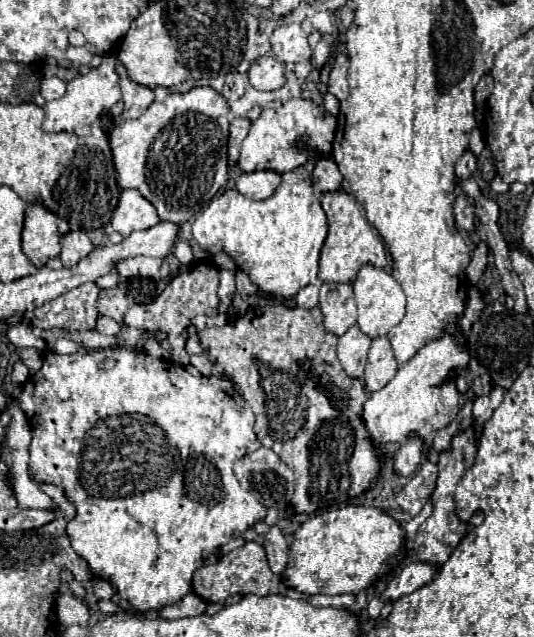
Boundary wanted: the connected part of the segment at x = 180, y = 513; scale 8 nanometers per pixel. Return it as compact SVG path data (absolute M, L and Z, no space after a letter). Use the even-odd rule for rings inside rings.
M112 347L104 351L74 353L74 355L52 353L42 363L40 371L30 375L30 379L24 383L20 391L20 409L34 425L32 441L28 447L28 453L30 453L28 467L30 467L32 479L36 483L50 483L50 485L60 487L66 499L70 501L70 505L74 507L74 517L68 521L68 537L72 541L72 549L88 563L90 571L96 577L110 581L116 587L118 595L142 613L156 611L156 609L162 609L166 605L180 601L190 591L190 579L192 579L194 569L198 569L202 563L214 563L216 549L220 545L228 543L234 535L242 533L246 527L252 527L256 521L262 521L266 515L266 509L252 497L250 491L246 491L238 483L232 471L234 461L244 457L250 451L256 451L260 447L260 441L256 439L256 433L254 433L252 409L246 407L246 403L236 393L234 385L224 377L194 375L182 365L171 361L167 364L164 359L152 357L144 350L138 351L128 347ZM104 359L114 359L114 367L102 369Z

